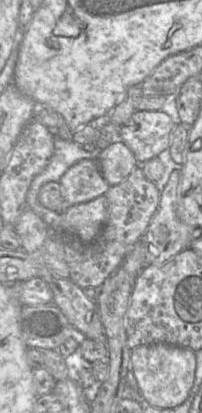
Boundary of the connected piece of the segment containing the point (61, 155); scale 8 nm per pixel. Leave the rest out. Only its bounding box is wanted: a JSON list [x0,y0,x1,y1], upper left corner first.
[27,136,102,228]

